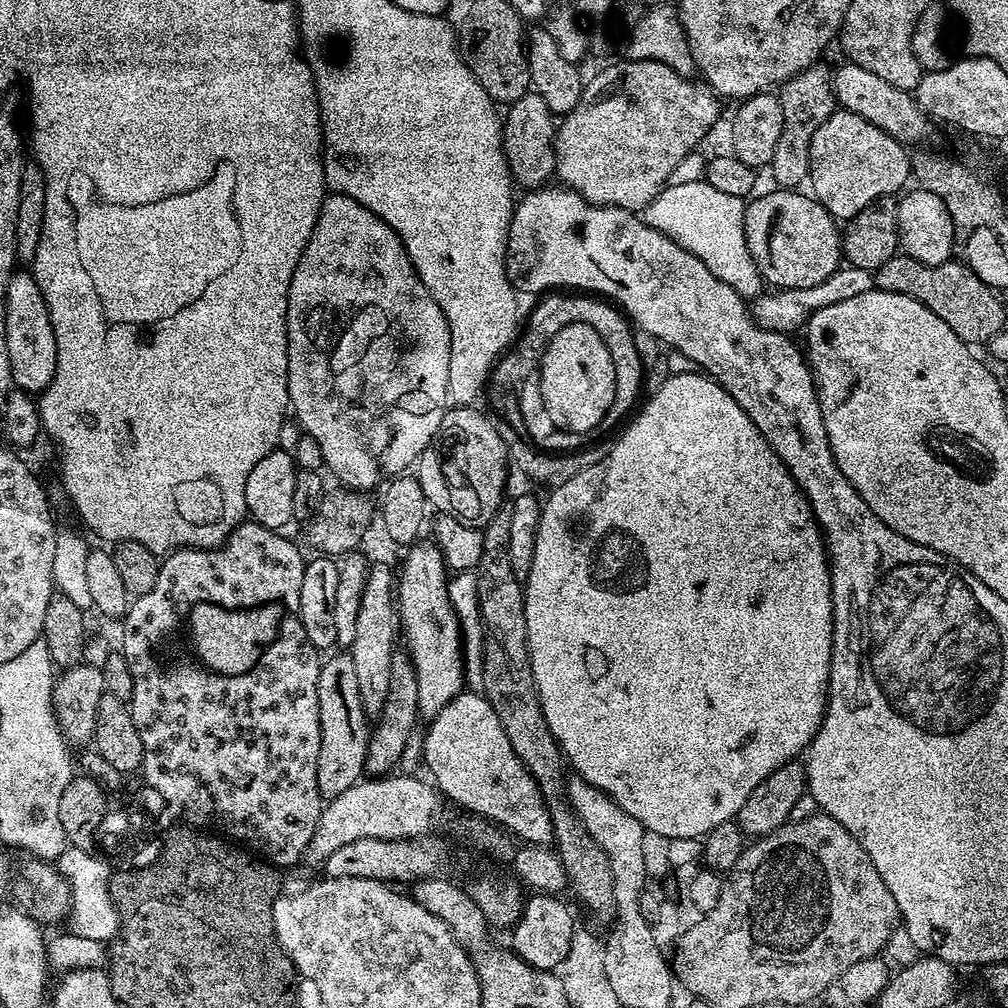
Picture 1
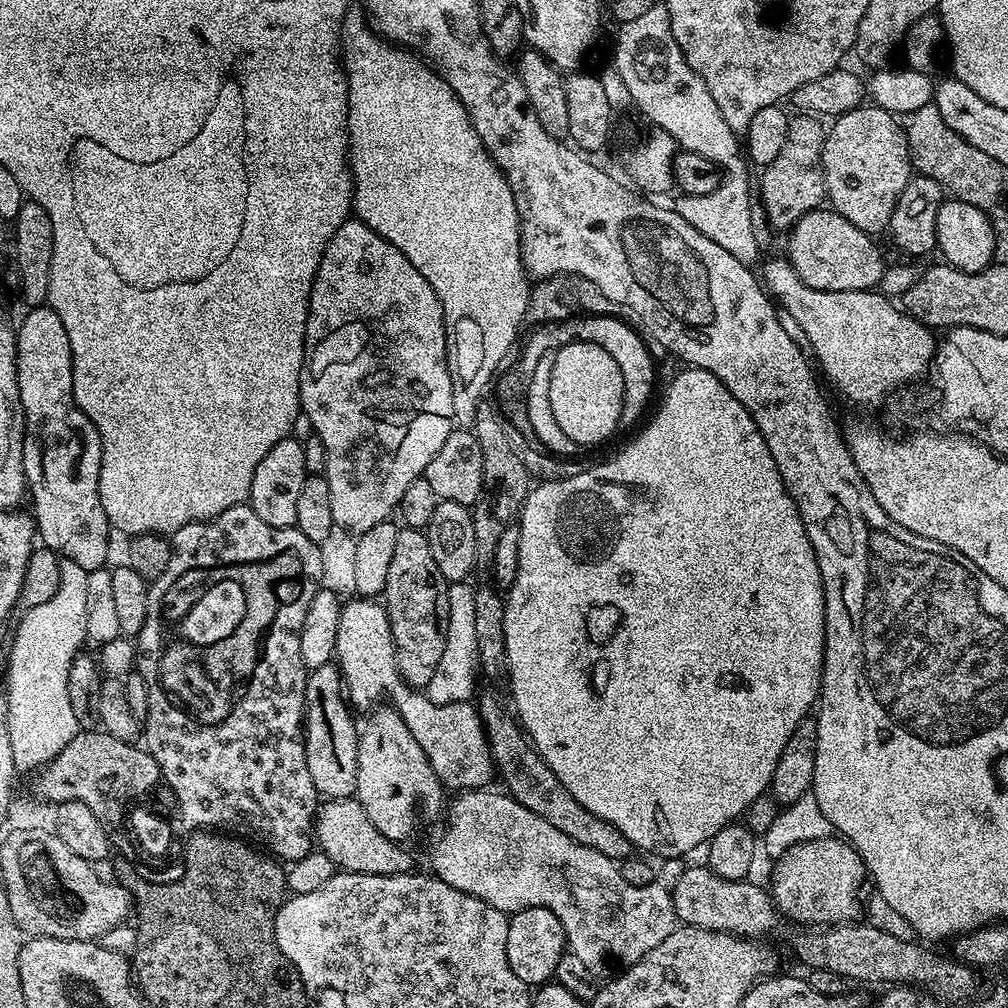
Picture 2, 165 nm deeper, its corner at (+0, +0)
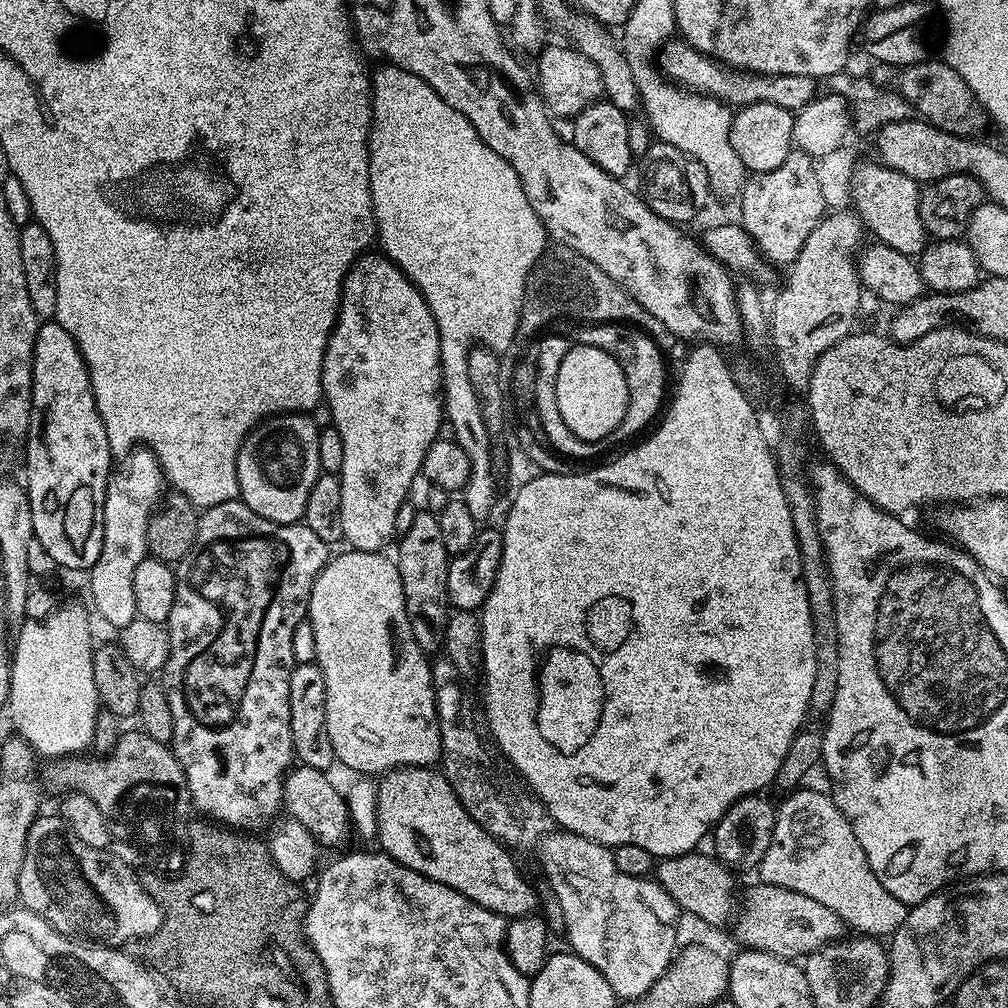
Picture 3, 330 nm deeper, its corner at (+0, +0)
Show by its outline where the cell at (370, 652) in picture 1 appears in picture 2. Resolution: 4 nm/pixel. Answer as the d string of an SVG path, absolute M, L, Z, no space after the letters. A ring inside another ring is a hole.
M377 706L365 716L368 717L364 724L362 720L358 728L358 782L354 798L366 810L366 818L386 838L409 842L423 828L441 823L446 812L446 789L395 706Z

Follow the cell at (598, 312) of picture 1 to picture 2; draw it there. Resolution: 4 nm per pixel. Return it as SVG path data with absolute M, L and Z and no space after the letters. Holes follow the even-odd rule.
M594 315L572 316L568 320L559 320L557 324L539 325L533 331L536 333L525 342L520 357L512 365L509 363L494 380L494 388L496 384L494 403L504 415L509 429L529 438L534 437L534 426L530 426L530 414L526 414L526 390L530 390L530 378L534 375L534 366L538 366L538 362L542 362L542 358L553 350L571 344L573 340L588 340L592 344L602 346L602 350L606 350L606 354L610 354L610 358L614 358L618 366L628 364L628 412L622 412L621 416L628 416L628 420L636 424L641 419L640 415L643 414L648 399L652 396L658 364L649 345L647 343L644 345L645 337L631 323L630 325L628 323L627 319L618 316Z

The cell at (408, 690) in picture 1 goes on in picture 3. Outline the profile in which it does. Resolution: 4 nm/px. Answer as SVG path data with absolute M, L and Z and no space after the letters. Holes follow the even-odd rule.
M417 512L410 530L403 532L399 539L400 549L394 552L394 559L402 578L402 594L406 598L406 614L410 618L410 630L414 630L414 638L421 652L439 653L450 611L446 594L446 570L450 555L445 543L442 542L437 513Z

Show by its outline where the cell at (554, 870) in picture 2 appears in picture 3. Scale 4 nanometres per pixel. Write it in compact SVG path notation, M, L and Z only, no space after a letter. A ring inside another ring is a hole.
M552 830L548 837L540 844L540 868L556 895L556 904L564 915L564 928L572 939L571 951L581 956L614 990L614 994L621 1001L636 1000L662 974L672 962L672 957L677 951L676 944L676 919L682 916L680 907L662 890L662 886L655 879L643 876L624 874L615 866L613 849L594 842L590 838L582 838L573 832Z

